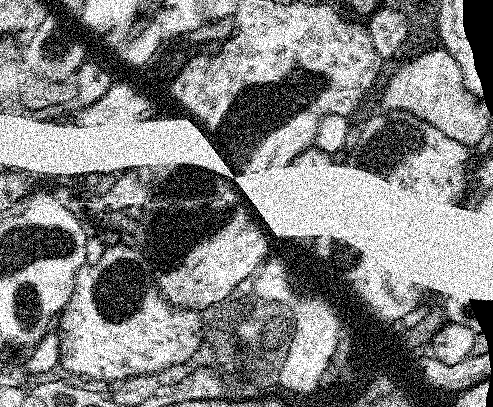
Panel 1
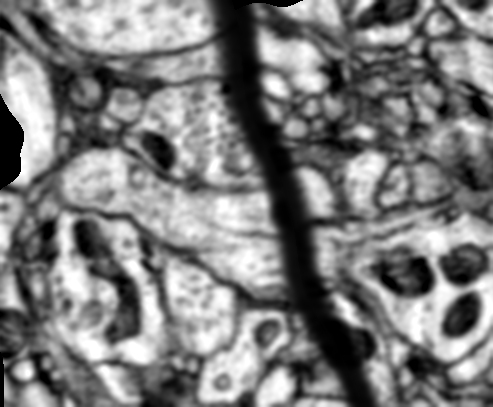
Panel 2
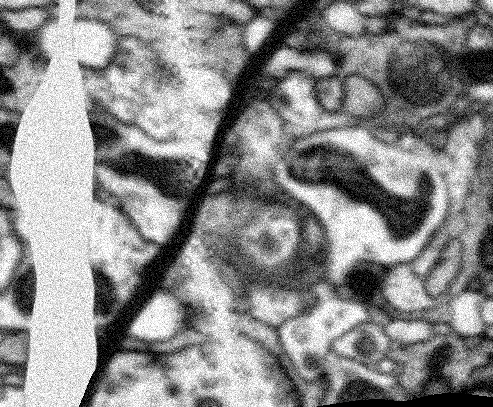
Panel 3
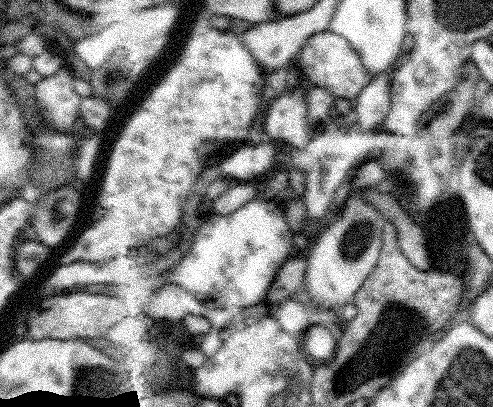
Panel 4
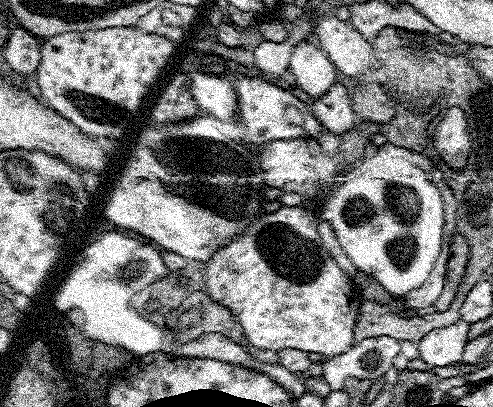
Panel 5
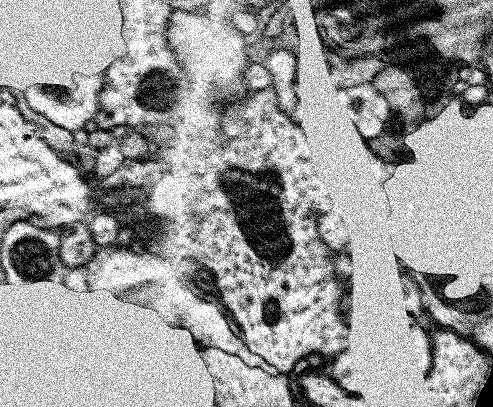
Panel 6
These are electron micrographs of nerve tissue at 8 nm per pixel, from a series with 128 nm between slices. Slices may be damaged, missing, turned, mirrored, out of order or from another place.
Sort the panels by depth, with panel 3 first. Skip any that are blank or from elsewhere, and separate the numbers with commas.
3, 2, 5, 1, 6, 4

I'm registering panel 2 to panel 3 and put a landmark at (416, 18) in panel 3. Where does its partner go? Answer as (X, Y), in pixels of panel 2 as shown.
(470, 107)

